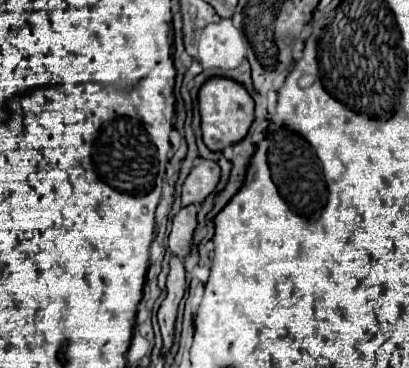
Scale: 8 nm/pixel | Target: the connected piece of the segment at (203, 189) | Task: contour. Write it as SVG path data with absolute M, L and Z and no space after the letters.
M201 158L197 162L197 166L191 170L191 174L187 176L185 184L183 184L183 194L181 194L183 206L203 204L205 198L215 192L217 184L219 184L219 178L221 178L219 166L211 160Z

